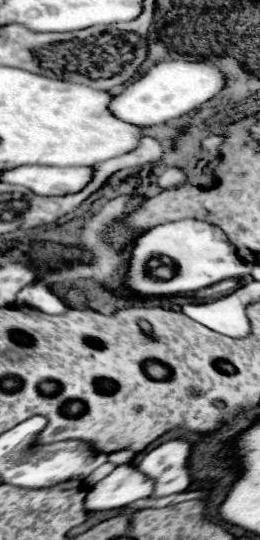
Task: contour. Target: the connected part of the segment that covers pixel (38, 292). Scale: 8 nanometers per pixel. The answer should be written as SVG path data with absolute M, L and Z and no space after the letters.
M44 282L28 284L18 294L18 304L36 308L36 310L40 310L44 314L64 314L68 310L68 306L62 304L62 300L56 294L52 294L52 290Z

